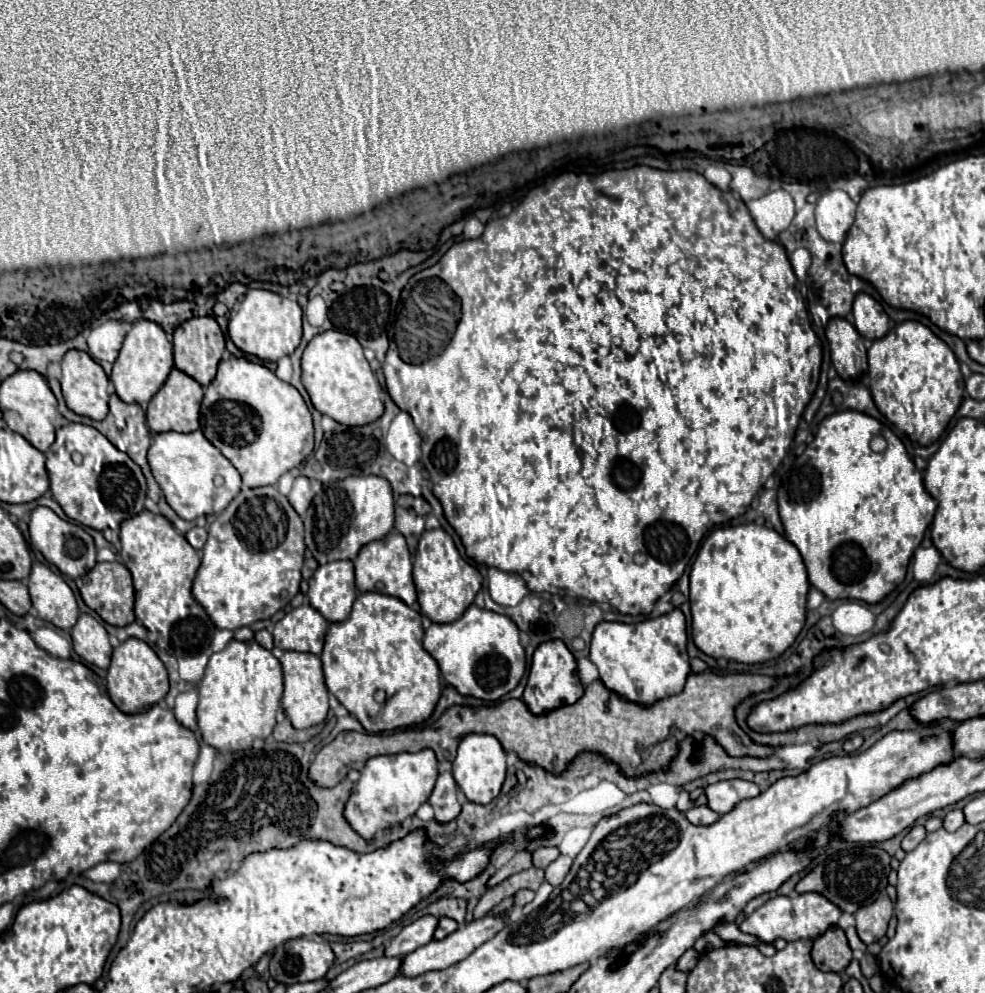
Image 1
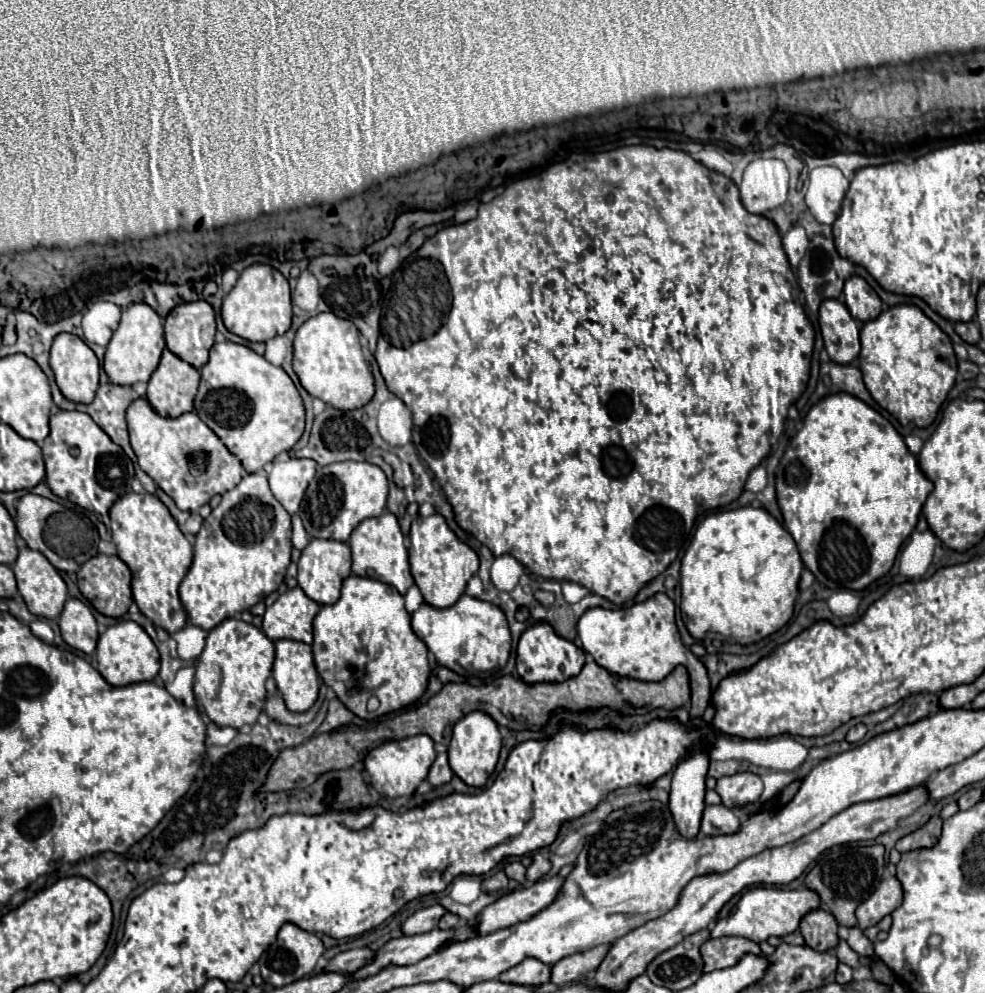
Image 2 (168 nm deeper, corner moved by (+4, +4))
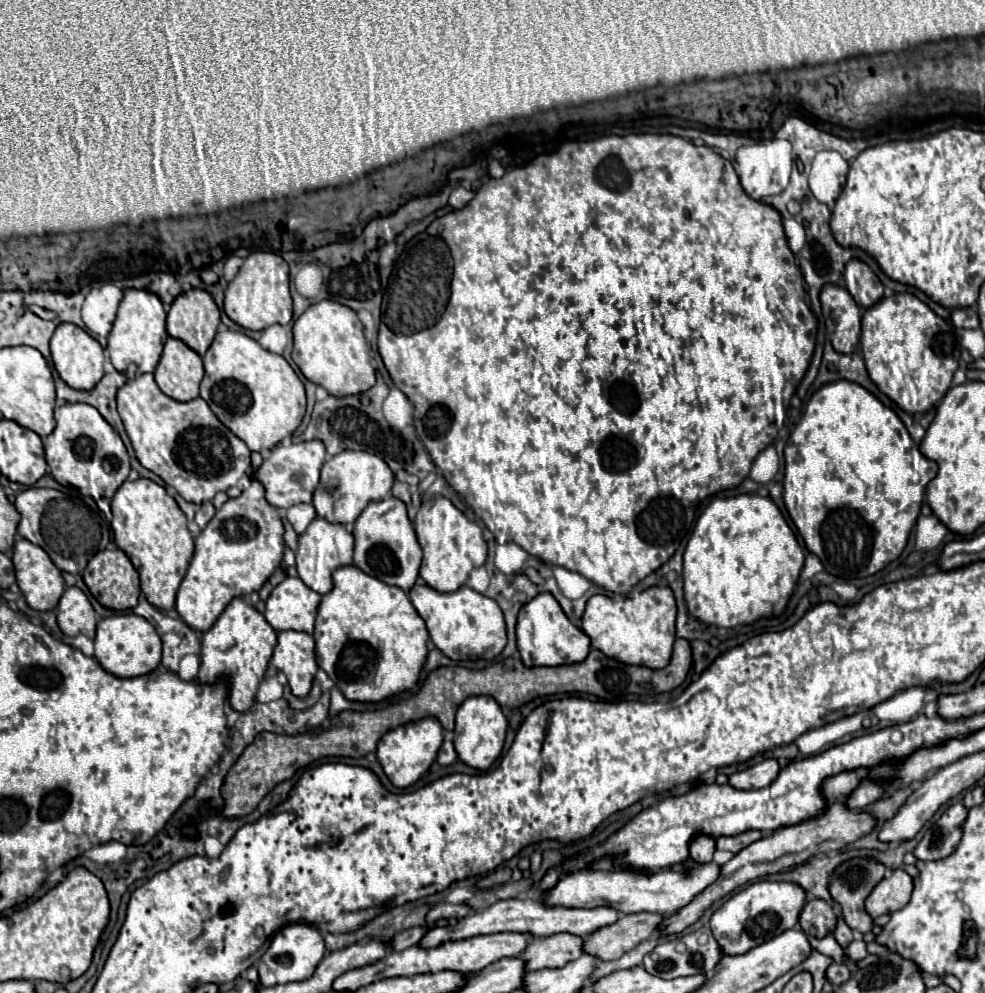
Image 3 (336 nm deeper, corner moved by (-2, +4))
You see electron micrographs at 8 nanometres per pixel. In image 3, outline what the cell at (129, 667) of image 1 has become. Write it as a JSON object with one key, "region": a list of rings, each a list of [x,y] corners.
{"region":[[[119,613],[97,623],[95,659],[99,665],[117,677],[139,677],[157,669],[161,663],[161,639],[155,627],[135,613]]]}

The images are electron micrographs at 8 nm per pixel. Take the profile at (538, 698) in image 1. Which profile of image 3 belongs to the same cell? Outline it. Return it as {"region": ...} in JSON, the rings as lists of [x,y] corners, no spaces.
{"region":[[[549,593],[535,595],[519,609],[515,633],[517,633],[517,649],[527,667],[537,665],[553,667],[565,663],[579,663],[589,653],[589,637],[585,635],[585,631],[581,631],[567,619],[567,615],[561,611],[561,605]]]}

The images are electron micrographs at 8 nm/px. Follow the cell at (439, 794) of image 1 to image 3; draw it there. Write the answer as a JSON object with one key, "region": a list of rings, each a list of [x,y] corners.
{"region":[[[447,733],[447,735],[445,735],[445,741],[443,741],[441,749],[439,749],[437,761],[439,761],[441,765],[451,765],[455,759],[457,759],[457,753],[455,753],[455,747],[453,747],[453,739],[451,739],[451,733]]]}

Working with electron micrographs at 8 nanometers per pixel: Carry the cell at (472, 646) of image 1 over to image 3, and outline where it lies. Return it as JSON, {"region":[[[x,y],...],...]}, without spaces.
{"region":[[[415,585],[409,591],[409,599],[423,617],[435,647],[449,659],[461,661],[469,655],[483,655],[485,651],[493,651],[493,655],[503,651],[507,643],[505,621],[499,605],[491,597],[477,593],[467,585],[461,585],[453,593],[441,593],[429,585]]]}

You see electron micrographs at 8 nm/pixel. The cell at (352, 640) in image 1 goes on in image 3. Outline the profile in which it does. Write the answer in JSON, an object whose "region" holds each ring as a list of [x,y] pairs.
{"region":[[[345,565],[345,567],[339,567],[337,571],[333,571],[333,589],[329,593],[325,593],[321,597],[321,603],[319,603],[319,611],[317,611],[317,619],[315,619],[315,657],[317,657],[317,663],[319,667],[325,669],[325,673],[333,679],[333,683],[343,691],[343,695],[351,701],[371,701],[371,703],[377,703],[377,701],[383,701],[395,693],[401,693],[405,689],[411,689],[415,683],[417,683],[417,677],[421,673],[421,667],[425,663],[425,657],[427,657],[427,627],[425,627],[425,621],[421,619],[421,615],[417,615],[417,609],[413,607],[413,603],[409,601],[409,597],[399,589],[399,587],[393,587],[393,585],[387,585],[367,573],[363,573],[359,567],[355,565]]]}

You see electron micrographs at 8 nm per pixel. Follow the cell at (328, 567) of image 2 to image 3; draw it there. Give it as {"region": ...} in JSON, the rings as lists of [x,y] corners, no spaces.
{"region":[[[315,517],[305,529],[305,533],[299,533],[297,551],[295,551],[295,567],[301,581],[313,591],[317,591],[319,595],[325,595],[331,591],[333,587],[331,573],[337,567],[351,565],[351,563],[353,563],[353,535],[345,529],[345,525],[329,523],[327,519]]]}

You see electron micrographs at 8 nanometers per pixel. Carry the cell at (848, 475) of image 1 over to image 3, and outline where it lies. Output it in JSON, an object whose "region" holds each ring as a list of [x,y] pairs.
{"region":[[[833,381],[833,383],[827,383],[823,385],[821,389],[817,389],[807,407],[805,407],[805,413],[803,413],[803,419],[797,423],[797,427],[793,429],[789,441],[787,441],[787,447],[785,447],[785,479],[783,479],[783,499],[785,499],[785,507],[799,531],[799,535],[803,537],[805,541],[805,547],[815,553],[825,571],[835,575],[835,577],[841,577],[841,579],[853,579],[853,577],[867,577],[867,575],[873,575],[877,573],[879,569],[883,569],[887,563],[891,563],[893,559],[897,559],[901,555],[901,551],[905,549],[907,545],[907,539],[909,539],[909,533],[919,517],[919,511],[921,511],[921,503],[923,503],[923,495],[925,495],[925,487],[927,483],[937,475],[937,463],[933,463],[931,459],[923,457],[919,447],[913,443],[911,435],[907,433],[903,421],[897,417],[897,413],[891,409],[891,407],[885,407],[873,393],[869,393],[865,387],[861,387],[859,383],[853,383],[853,381]]]}

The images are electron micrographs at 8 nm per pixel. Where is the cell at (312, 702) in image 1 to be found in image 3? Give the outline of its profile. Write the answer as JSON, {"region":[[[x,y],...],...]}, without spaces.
{"region":[[[281,631],[271,663],[287,675],[293,695],[305,697],[317,673],[313,635],[303,631]]]}

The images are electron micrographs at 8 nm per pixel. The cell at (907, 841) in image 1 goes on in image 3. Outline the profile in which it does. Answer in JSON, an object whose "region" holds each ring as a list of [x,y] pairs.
{"region":[[[959,801],[953,803],[923,835],[919,845],[915,847],[915,857],[923,861],[935,861],[949,857],[957,843],[961,841],[961,827],[965,823],[965,815],[969,809]]]}

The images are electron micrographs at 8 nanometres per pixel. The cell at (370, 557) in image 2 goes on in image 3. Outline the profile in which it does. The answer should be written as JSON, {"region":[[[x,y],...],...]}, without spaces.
{"region":[[[397,497],[371,501],[355,521],[355,557],[353,565],[371,577],[377,577],[389,585],[401,587],[405,593],[415,585],[421,565],[421,547],[417,543],[415,529],[407,517],[407,505]]]}

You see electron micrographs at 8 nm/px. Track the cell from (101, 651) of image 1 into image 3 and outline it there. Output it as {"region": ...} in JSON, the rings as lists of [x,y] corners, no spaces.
{"region":[[[67,587],[61,595],[57,603],[57,623],[67,637],[95,637],[97,613],[93,611],[87,595],[79,587]]]}

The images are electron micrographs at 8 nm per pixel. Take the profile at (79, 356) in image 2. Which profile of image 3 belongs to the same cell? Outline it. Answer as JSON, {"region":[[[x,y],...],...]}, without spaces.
{"region":[[[59,323],[57,331],[51,337],[51,357],[53,357],[53,365],[59,373],[59,377],[73,389],[93,389],[101,377],[103,377],[103,347],[99,345],[97,339],[93,339],[87,331],[83,331],[81,327],[73,325],[73,323]]]}

